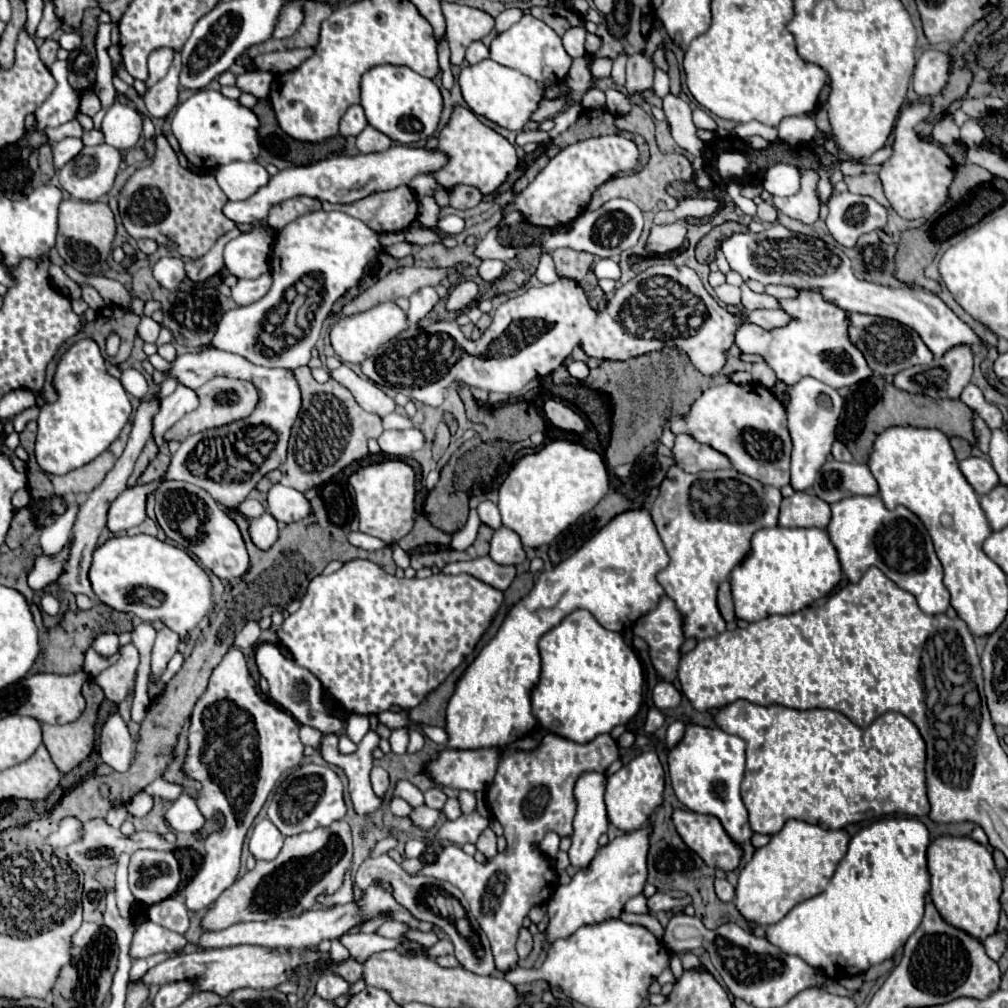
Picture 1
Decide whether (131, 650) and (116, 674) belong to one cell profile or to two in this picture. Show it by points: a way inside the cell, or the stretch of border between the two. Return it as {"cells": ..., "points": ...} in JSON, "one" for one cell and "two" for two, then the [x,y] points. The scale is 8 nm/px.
{"cells":"one","points":[[126,663]]}

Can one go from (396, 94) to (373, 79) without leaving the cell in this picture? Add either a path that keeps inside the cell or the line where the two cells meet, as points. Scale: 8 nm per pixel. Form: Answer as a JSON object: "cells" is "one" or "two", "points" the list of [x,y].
{"cells":"one","points":[[383,87]]}

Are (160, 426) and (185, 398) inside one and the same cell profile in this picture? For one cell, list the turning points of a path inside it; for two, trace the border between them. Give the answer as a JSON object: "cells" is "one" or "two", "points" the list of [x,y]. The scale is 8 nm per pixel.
{"cells":"one","points":[[175,414]]}

